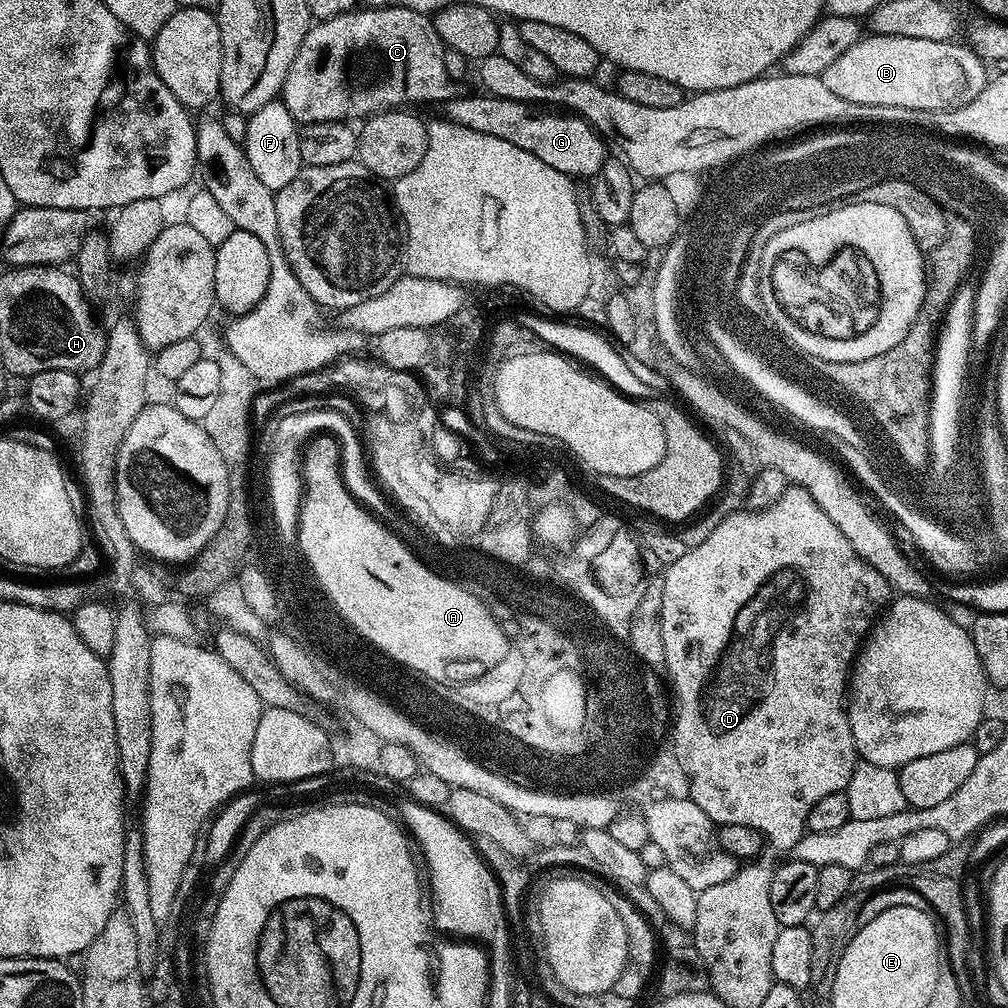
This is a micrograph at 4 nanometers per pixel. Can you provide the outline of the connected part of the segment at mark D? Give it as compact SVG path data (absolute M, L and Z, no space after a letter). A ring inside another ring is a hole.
M788 486L777 500L757 508L760 508L757 512L737 510L730 514L730 518L720 520L706 542L687 549L678 562L663 569L664 580L660 584L662 636L668 640L668 644L662 650L672 664L672 671L683 696L684 711L681 718L674 722L670 733L676 737L680 760L683 760L684 768L689 774L691 800L717 825L750 826L758 830L761 836L770 838L770 844L774 847L781 848L784 854L788 854L804 837L814 802L826 798L826 794L845 791L856 769L858 753L848 721L846 689L849 687L850 673L861 651L862 641L869 635L874 621L889 603L890 589L886 578L882 578L882 574L878 574L874 566L865 562L853 547L845 544L838 526L834 526L834 522L826 518L822 506L818 506L818 502L814 502L814 498L810 498L804 488Z

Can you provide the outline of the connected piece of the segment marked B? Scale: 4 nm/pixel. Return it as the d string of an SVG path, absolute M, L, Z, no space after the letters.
M865 35L846 54L834 58L826 66L823 79L826 86L846 98L846 102L858 102L870 106L902 106L923 112L943 112L950 108L961 108L966 102L978 98L986 83L984 76L985 61L979 60L971 48L963 43L947 40L927 40L926 38L898 38L897 36Z

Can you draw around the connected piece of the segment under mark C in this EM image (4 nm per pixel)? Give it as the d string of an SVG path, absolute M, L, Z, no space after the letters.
M397 6L397 8L364 8L343 12L337 16L331 16L328 20L321 20L313 23L313 28L309 32L303 33L298 54L294 54L294 62L290 62L290 70L286 74L286 82L282 89L282 103L290 110L290 114L296 119L297 125L313 124L314 122L334 122L343 120L345 122L356 122L361 118L367 118L375 113L385 110L396 110L401 106L412 106L408 104L424 104L427 100L437 100L443 102L453 100L456 96L461 95L462 88L457 81L446 74L446 62L444 61L445 46L438 38L438 30L432 25L432 16L416 12L412 8Z

